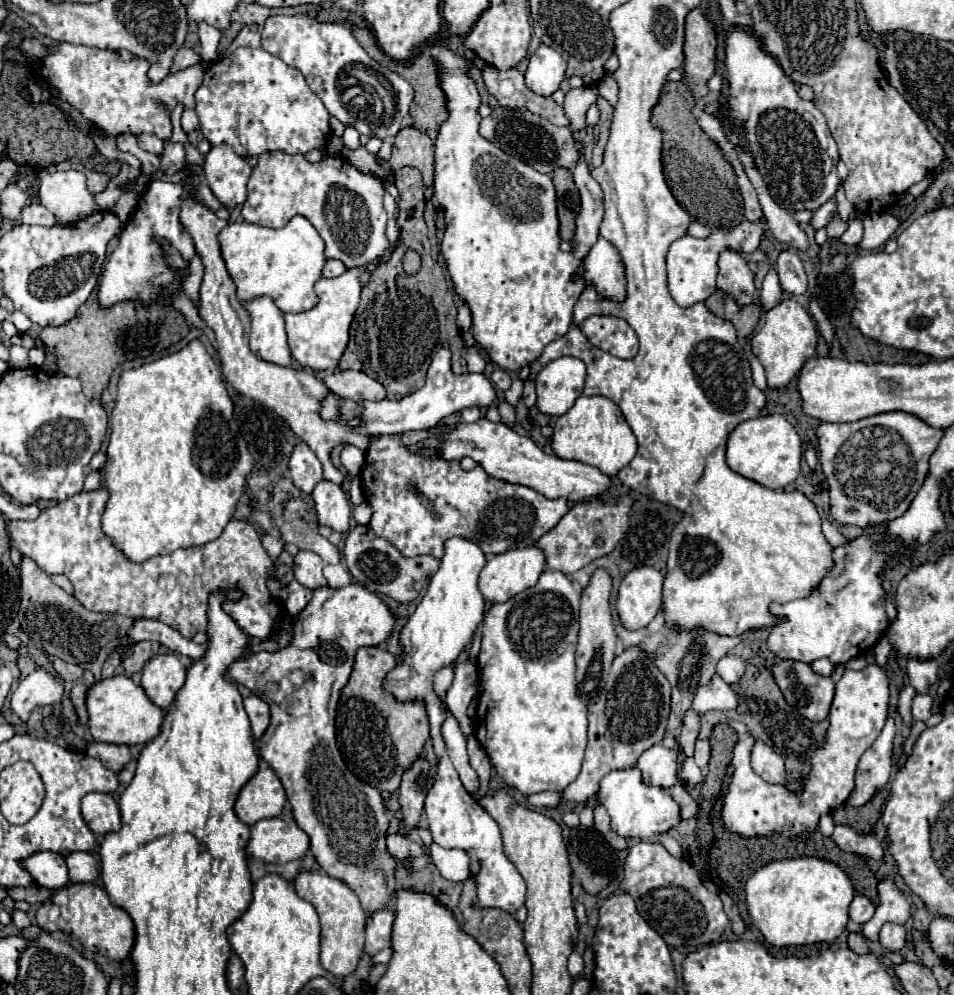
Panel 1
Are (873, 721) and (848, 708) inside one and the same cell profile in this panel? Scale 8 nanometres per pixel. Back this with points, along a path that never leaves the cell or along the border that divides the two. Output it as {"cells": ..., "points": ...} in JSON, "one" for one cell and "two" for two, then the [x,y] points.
{"cells":"one","points":[[869,709]]}

